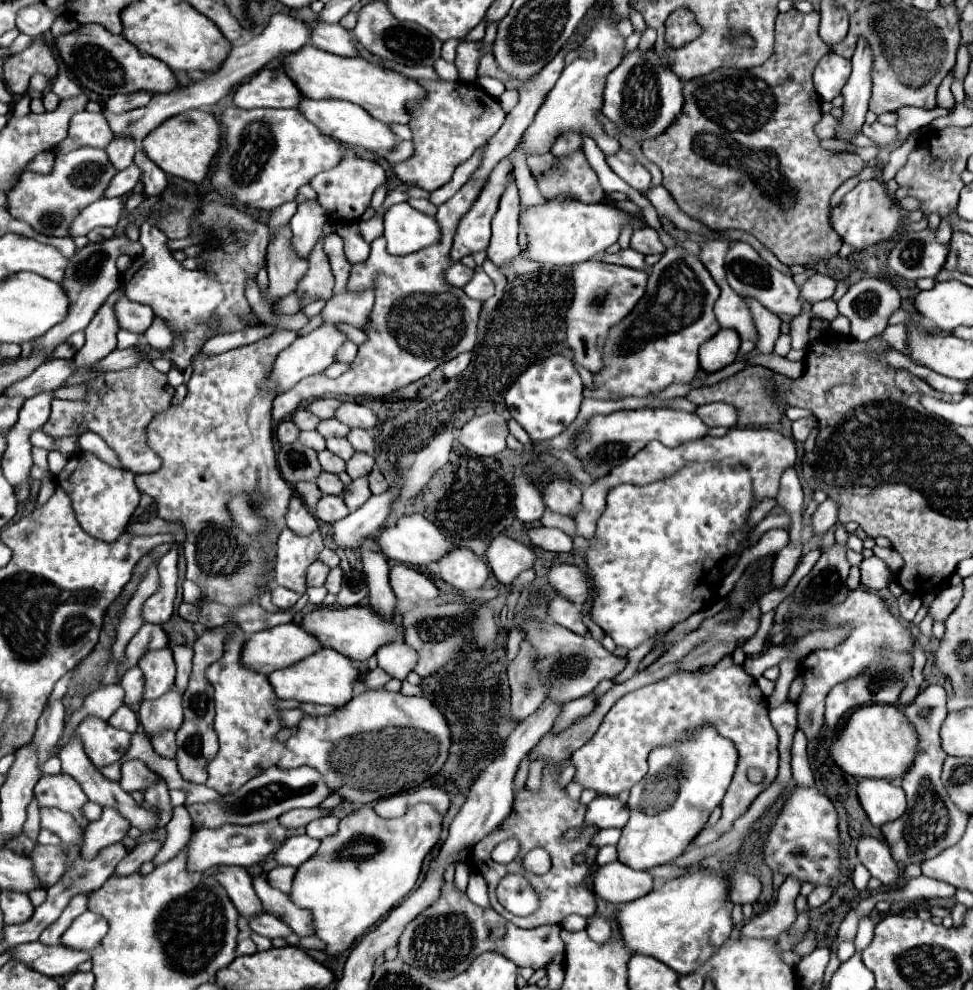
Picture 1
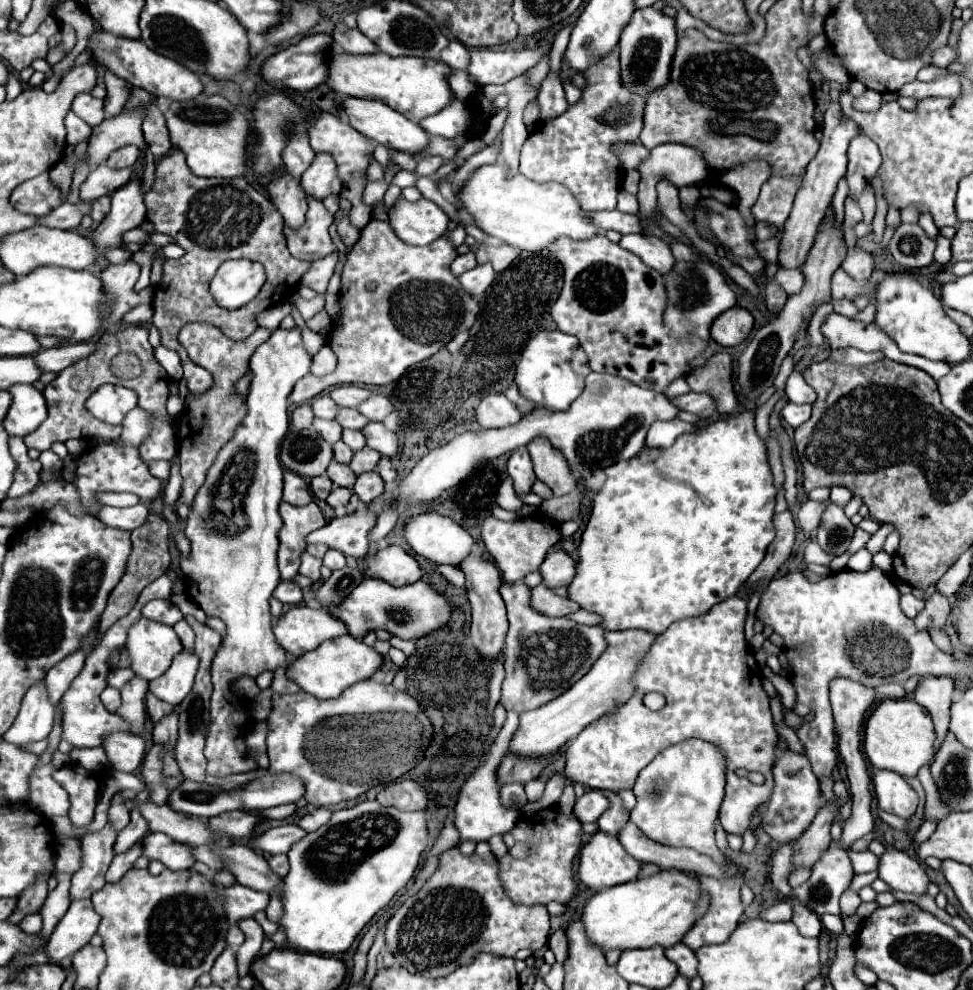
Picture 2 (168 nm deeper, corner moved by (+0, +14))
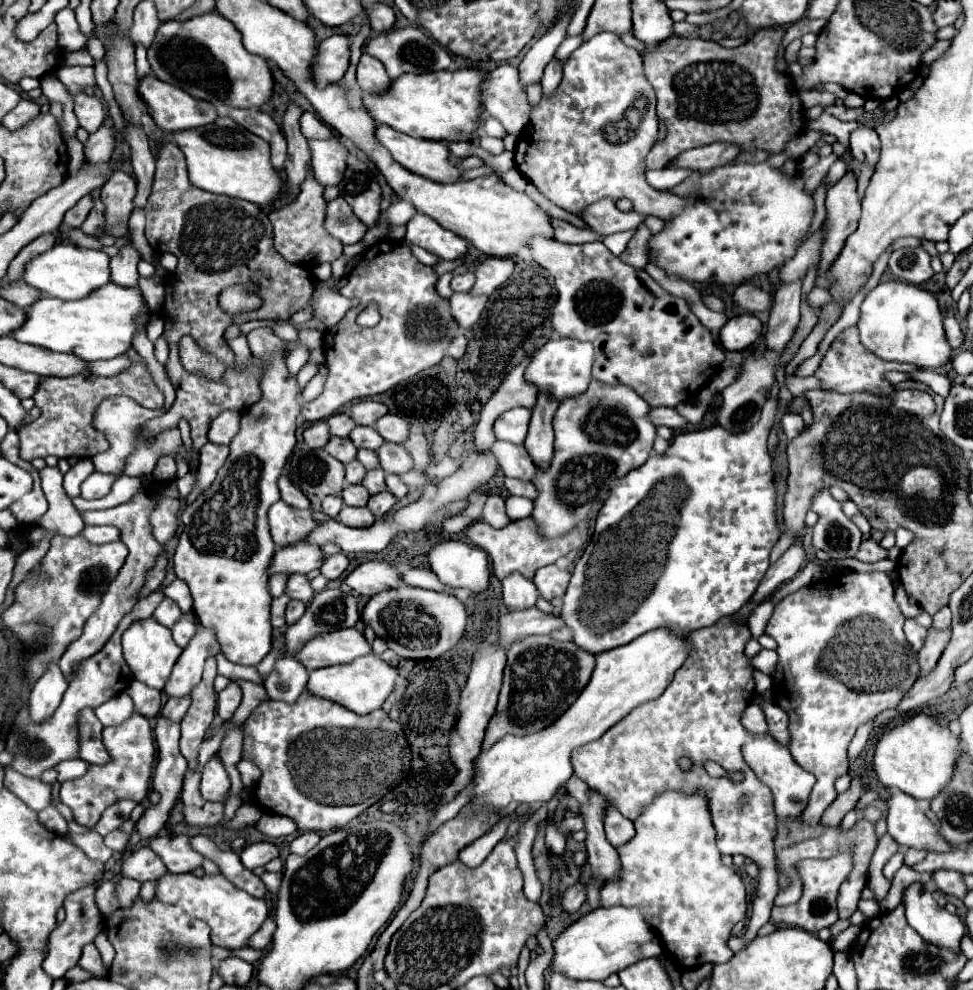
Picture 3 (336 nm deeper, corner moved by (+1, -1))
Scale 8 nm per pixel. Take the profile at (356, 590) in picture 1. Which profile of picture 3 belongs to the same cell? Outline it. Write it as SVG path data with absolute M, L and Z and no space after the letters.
M338 588L316 592L302 620L288 626L286 652L292 656L310 636L338 628L352 628L358 618L358 602L352 592L342 592Z

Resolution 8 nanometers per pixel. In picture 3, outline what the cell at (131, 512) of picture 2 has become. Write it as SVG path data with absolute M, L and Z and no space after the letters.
M86 526L82 530L82 536L94 544L106 544L120 540L120 532L114 526Z

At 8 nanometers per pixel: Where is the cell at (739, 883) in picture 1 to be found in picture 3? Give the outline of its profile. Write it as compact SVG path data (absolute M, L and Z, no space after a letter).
M610 804L610 812L606 812L604 818L604 830L608 842L614 848L620 848L634 838L634 824L628 818L624 818L612 804Z

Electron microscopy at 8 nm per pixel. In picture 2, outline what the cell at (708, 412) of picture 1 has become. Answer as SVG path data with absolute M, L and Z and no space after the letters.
M687 393L687 395L677 395L673 399L669 399L677 409L681 411L689 411L701 419L707 419L715 413L715 403L709 395L701 395L701 393Z

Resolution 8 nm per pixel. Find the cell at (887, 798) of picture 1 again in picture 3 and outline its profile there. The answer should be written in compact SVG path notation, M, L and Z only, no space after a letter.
M900 790L890 792L886 822L888 822L888 834L902 846L918 850L948 848L948 842L940 838L936 826L918 808L918 802Z

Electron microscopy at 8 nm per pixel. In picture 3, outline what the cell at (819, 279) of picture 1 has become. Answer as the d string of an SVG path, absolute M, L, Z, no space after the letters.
M748 282L740 284L734 290L732 298L742 310L746 310L750 314L756 314L756 312L762 312L762 310L770 310L774 306L774 296L770 292L758 288L754 284L748 284Z

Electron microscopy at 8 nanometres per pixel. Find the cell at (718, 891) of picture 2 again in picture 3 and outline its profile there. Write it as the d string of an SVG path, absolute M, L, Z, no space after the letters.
M666 790L658 794L634 820L636 836L630 844L618 848L622 862L622 876L618 882L610 882L600 890L600 902L604 908L610 906L636 906L642 908L646 920L660 936L666 954L680 968L698 968L702 964L726 962L732 958L728 948L728 938L738 920L746 916L746 890L740 876L722 864L720 852L716 848L716 830L712 824L712 814L706 804L706 794L702 790L684 794L682 790Z

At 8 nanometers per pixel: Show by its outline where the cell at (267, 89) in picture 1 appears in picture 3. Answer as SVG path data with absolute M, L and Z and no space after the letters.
M336 34L318 44L316 60L314 60L314 66L310 68L312 80L318 88L326 88L342 80L348 68L348 60L350 60L348 42L350 42L348 36Z

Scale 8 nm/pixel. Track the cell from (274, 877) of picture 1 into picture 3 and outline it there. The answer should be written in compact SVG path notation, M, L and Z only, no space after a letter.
M264 872L264 874L262 874L262 882L266 884L266 888L268 888L268 892L270 892L272 896L278 896L280 880L282 880L282 872Z

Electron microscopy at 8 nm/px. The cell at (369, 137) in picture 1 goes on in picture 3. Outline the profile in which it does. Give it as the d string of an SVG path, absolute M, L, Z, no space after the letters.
M378 124L374 136L398 164L418 176L430 178L434 182L448 182L460 178L460 170L448 162L450 150L446 142L404 136L402 132L386 124Z

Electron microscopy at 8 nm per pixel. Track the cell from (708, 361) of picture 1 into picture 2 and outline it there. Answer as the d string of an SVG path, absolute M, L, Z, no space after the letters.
M731 307L715 319L715 323L711 327L711 337L723 347L739 345L751 333L753 323L755 323L755 319L747 309Z

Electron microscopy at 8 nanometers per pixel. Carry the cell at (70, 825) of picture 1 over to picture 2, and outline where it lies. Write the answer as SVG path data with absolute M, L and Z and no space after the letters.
M43 765L31 771L29 775L29 801L31 805L47 817L67 815L69 811L69 795L67 791L53 779L55 765Z

